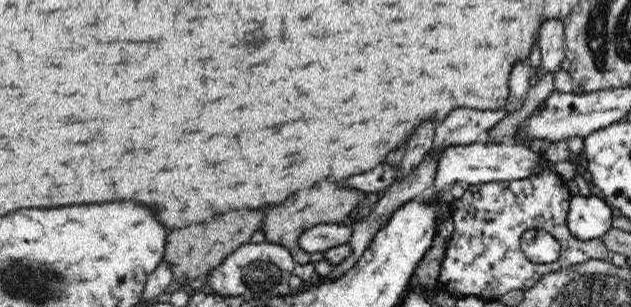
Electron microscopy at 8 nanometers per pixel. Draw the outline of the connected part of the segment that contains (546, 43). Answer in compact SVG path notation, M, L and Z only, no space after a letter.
M562 19L545 20L539 30L539 46L543 73L557 72L566 57L566 38Z

